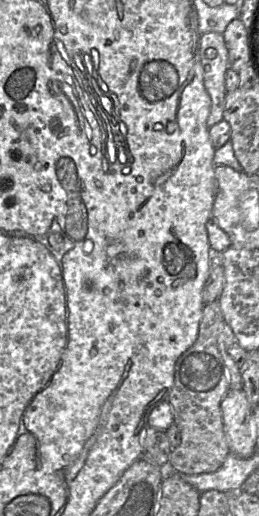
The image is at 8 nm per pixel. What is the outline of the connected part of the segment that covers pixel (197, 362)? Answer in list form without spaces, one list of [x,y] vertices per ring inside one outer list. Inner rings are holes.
[[[219,300],[204,305],[195,343],[175,362],[174,383],[167,401],[172,407],[173,420],[179,428],[181,442],[169,455],[166,473],[212,473],[221,467],[229,454],[220,407],[221,401],[230,390],[228,370],[217,343],[223,324]]]

